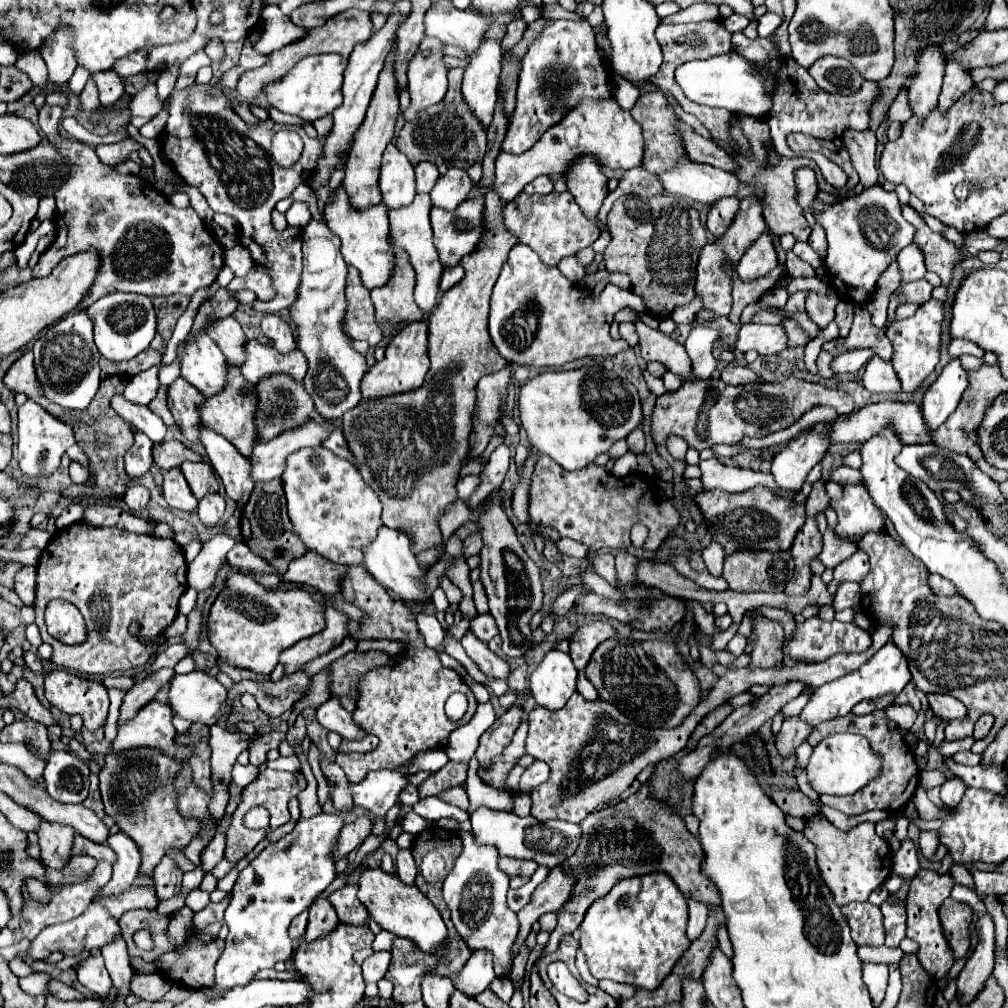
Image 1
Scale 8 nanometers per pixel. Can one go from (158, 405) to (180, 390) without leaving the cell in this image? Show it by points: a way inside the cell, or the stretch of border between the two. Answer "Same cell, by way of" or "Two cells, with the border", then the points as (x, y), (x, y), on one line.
Two cells, with the border (169, 385), (167, 403), (170, 407), (170, 410), (172, 411), (172, 414), (174, 415), (175, 425)

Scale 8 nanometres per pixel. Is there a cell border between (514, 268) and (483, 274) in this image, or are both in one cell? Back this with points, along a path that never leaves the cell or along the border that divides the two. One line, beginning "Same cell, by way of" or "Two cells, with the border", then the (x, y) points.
Two cells, with the border (499, 352), (494, 346), (489, 333), (491, 295), (500, 277), (502, 268), (508, 259), (510, 250), (519, 243)

